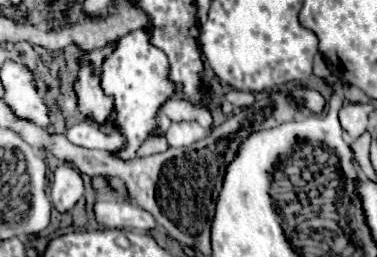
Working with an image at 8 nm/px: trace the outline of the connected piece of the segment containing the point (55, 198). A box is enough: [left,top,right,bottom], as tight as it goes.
[52,163,84,211]

